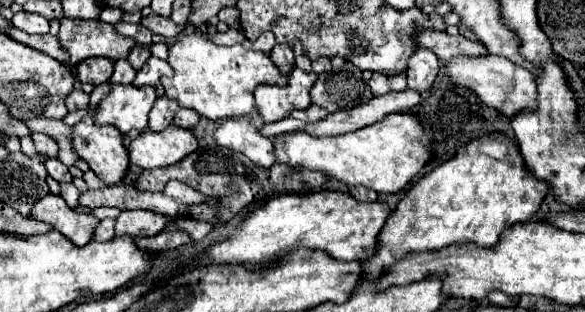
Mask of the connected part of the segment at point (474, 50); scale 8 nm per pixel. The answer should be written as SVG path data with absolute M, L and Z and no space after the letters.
M426 30L424 34L416 34L416 42L424 48L430 48L434 50L434 54L448 62L456 56L464 56L464 58L480 58L480 56L486 56L488 50L476 42L476 40L468 40L464 36L450 36L446 32L430 32Z

